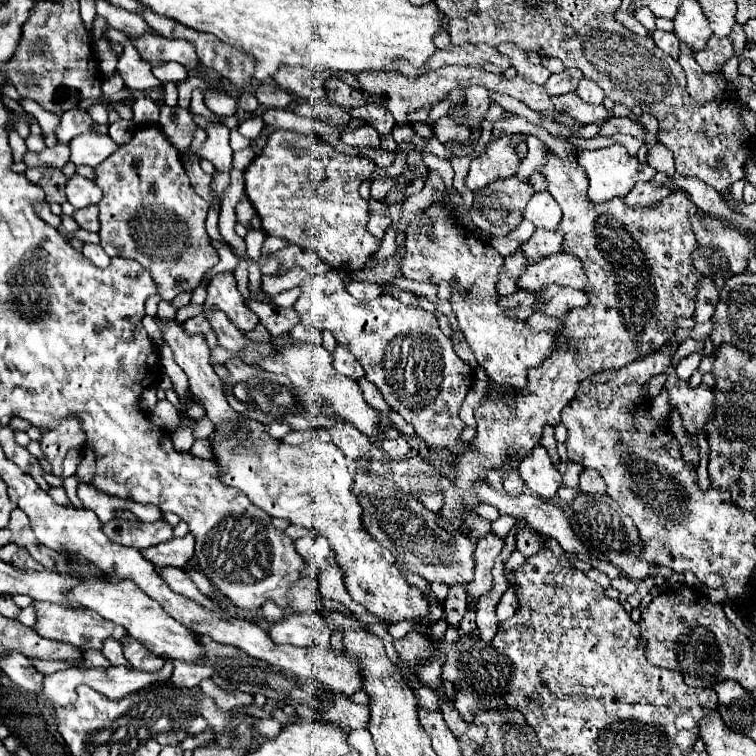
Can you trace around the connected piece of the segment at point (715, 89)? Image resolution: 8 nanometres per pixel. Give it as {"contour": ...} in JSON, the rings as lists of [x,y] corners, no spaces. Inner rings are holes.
{"contour":[[[681,51],[679,63],[685,69],[687,75],[687,89],[689,95],[695,101],[715,101],[725,95],[727,91],[727,81],[722,73],[705,74],[703,69],[697,65],[693,51]]]}

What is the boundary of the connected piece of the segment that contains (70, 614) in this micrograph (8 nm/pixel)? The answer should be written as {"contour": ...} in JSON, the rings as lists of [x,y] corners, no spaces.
{"contour":[[[35,601],[33,605],[35,605],[35,611],[37,611],[35,631],[41,637],[63,641],[63,643],[73,643],[75,647],[81,647],[81,651],[83,649],[85,651],[87,649],[101,649],[101,643],[105,643],[105,639],[117,639],[121,643],[121,639],[129,637],[125,627],[117,627],[113,621],[103,619],[95,611],[69,609],[69,607],[61,607],[61,605],[53,605],[53,603],[39,603],[39,601]]]}

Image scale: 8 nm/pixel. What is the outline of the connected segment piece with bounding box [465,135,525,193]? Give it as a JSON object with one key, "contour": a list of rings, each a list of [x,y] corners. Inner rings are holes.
{"contour":[[[521,135],[521,139],[513,145],[509,137],[501,137],[497,141],[493,141],[487,147],[487,153],[483,157],[475,157],[471,161],[471,169],[467,175],[465,185],[477,193],[479,189],[483,189],[485,185],[505,179],[509,175],[515,175],[521,167],[521,159],[517,153],[517,145],[525,143],[525,135]]]}

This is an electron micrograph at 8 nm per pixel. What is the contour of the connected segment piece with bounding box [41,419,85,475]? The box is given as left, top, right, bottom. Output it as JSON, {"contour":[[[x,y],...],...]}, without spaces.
{"contour":[[[65,419],[53,431],[47,431],[43,435],[41,449],[53,465],[53,475],[61,475],[67,449],[79,447],[83,443],[85,443],[85,433],[81,431],[77,419]]]}

